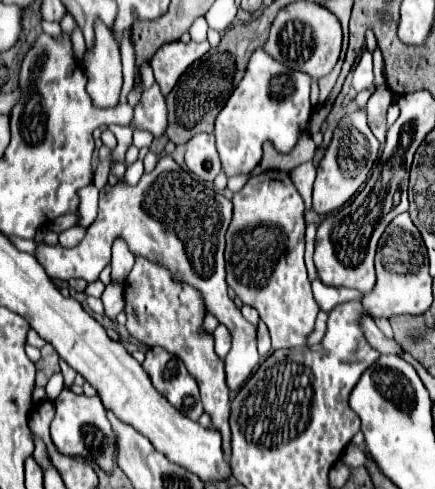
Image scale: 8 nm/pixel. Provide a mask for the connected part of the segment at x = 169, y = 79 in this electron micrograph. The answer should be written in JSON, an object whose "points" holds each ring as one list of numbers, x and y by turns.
{"points":[[169,42,163,44,155,56,151,58,151,66,155,72,155,80,161,86,161,92,167,94,179,80,179,76,185,72,185,68,189,68,197,58,201,58,207,50,209,50,209,42]]}

